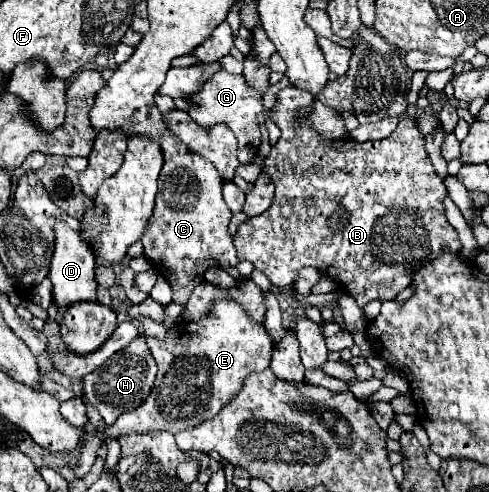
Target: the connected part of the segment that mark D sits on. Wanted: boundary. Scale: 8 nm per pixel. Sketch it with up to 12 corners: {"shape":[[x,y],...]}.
{"shape":[[55,226],[53,304],[95,302],[95,256],[79,234]]}

